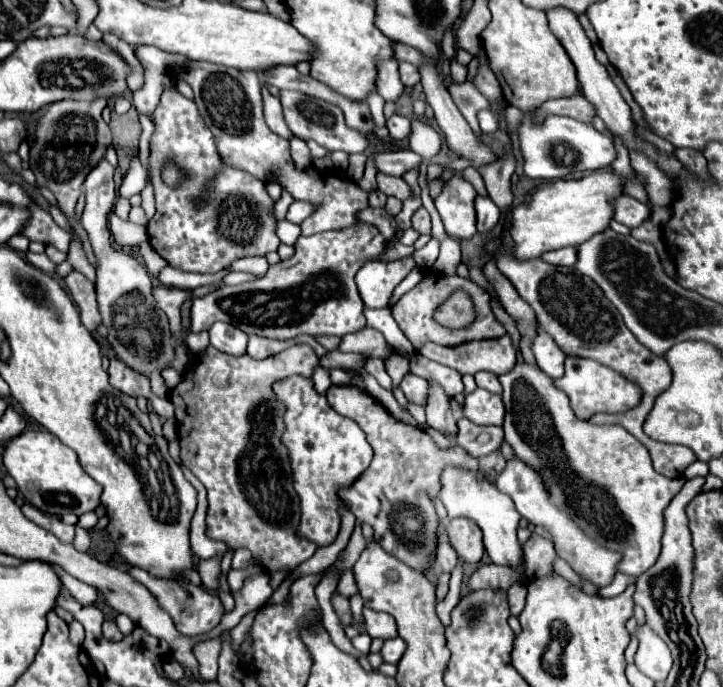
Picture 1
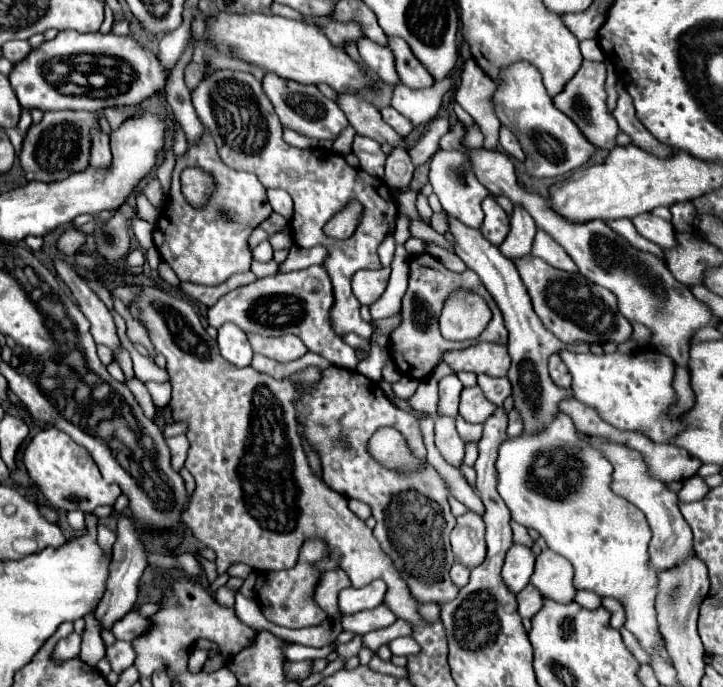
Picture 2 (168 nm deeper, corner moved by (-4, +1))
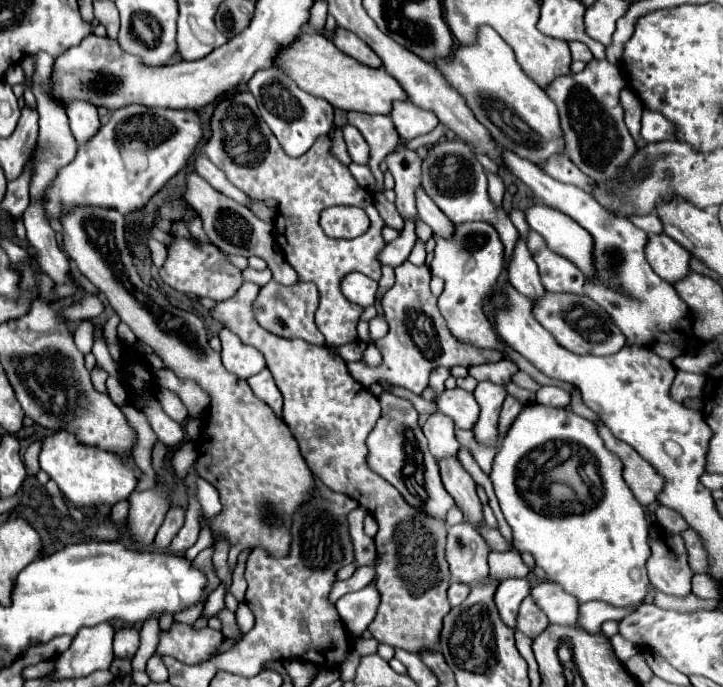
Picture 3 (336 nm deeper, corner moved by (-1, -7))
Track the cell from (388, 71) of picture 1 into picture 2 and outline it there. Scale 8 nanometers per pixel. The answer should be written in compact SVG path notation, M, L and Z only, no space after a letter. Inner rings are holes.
M364 38L358 42L358 52L364 58L364 62L378 74L378 78L388 84L394 86L398 84L398 72L394 68L394 56L390 52L390 48L380 46L376 42L372 42L370 38Z

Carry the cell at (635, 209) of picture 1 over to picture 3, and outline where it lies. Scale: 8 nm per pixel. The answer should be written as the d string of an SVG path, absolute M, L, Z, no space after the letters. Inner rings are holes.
M667 234L651 236L645 248L645 254L647 254L647 262L651 264L653 272L659 274L669 284L677 284L689 274L691 254Z

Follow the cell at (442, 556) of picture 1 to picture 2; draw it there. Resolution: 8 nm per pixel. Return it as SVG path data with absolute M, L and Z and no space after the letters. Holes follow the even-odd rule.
M454 562L452 570L450 570L450 578L452 578L452 582L454 582L456 586L462 588L462 586L468 584L468 576L470 576L470 568L466 568L466 566Z

